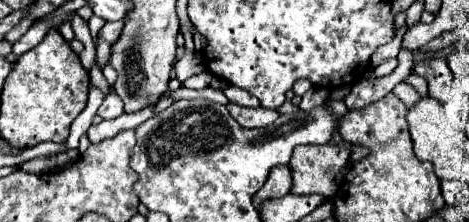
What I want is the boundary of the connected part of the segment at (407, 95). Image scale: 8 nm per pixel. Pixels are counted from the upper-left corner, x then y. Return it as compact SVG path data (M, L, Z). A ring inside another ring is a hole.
M400 82L400 84L396 84L396 88L392 90L408 108L410 106L414 106L416 104L416 100L420 100L420 94L414 90L414 86L412 84L408 84L408 82Z

